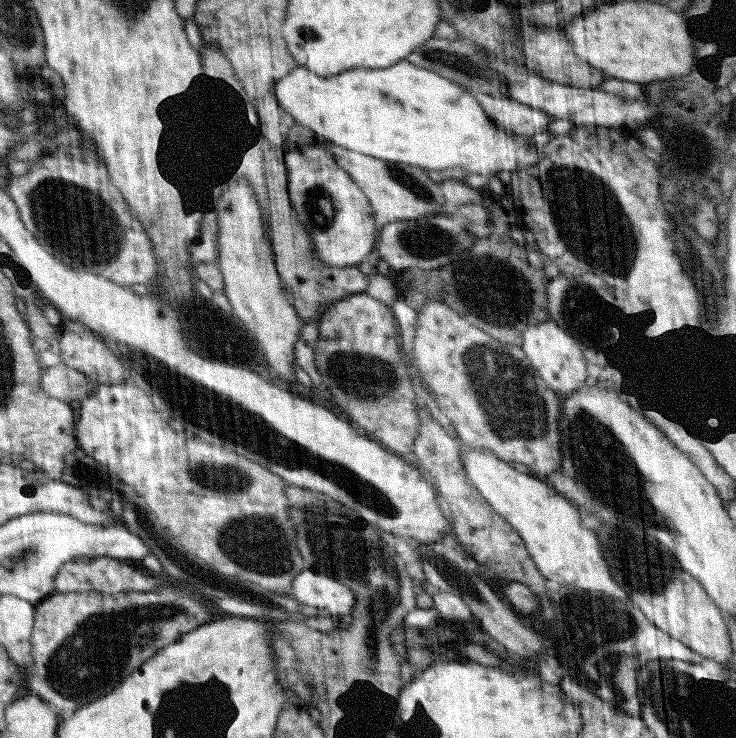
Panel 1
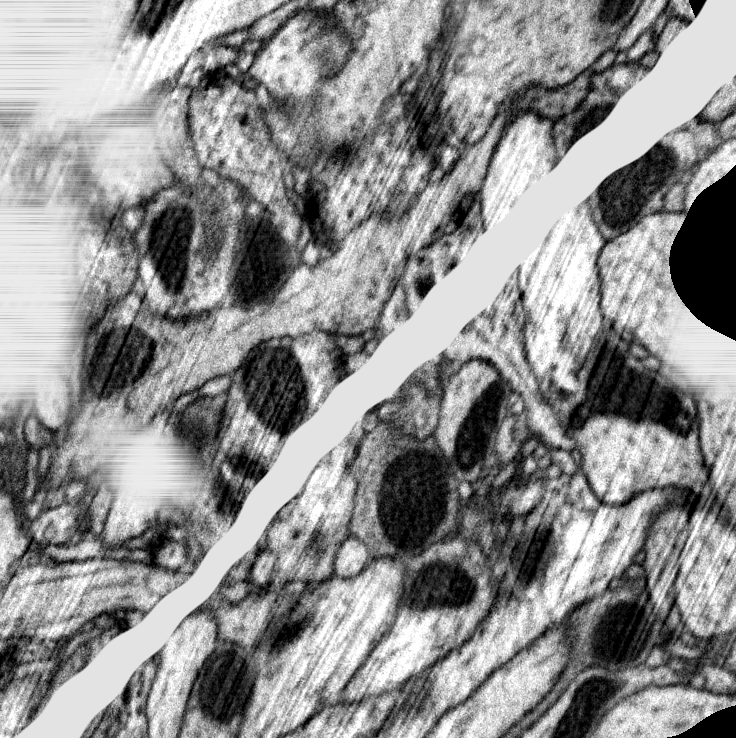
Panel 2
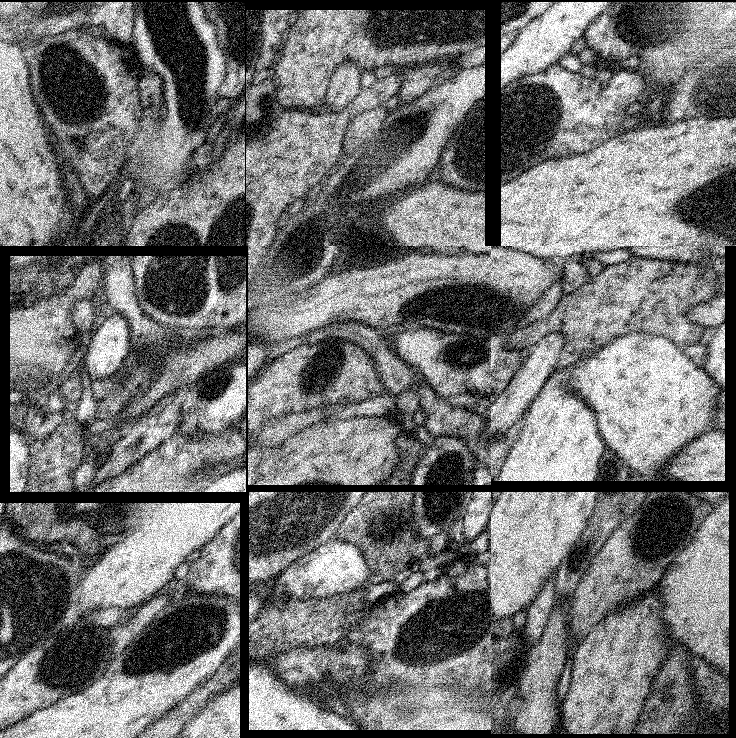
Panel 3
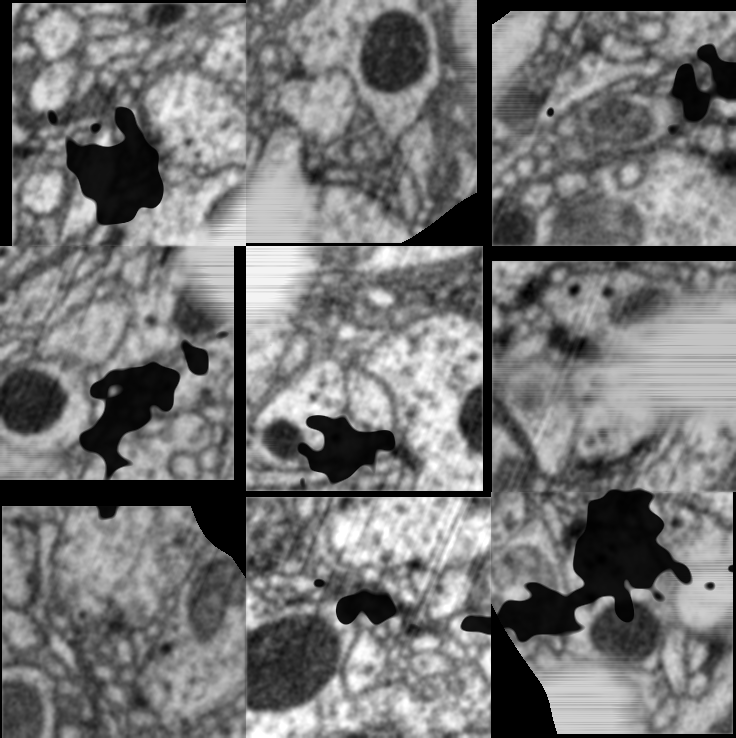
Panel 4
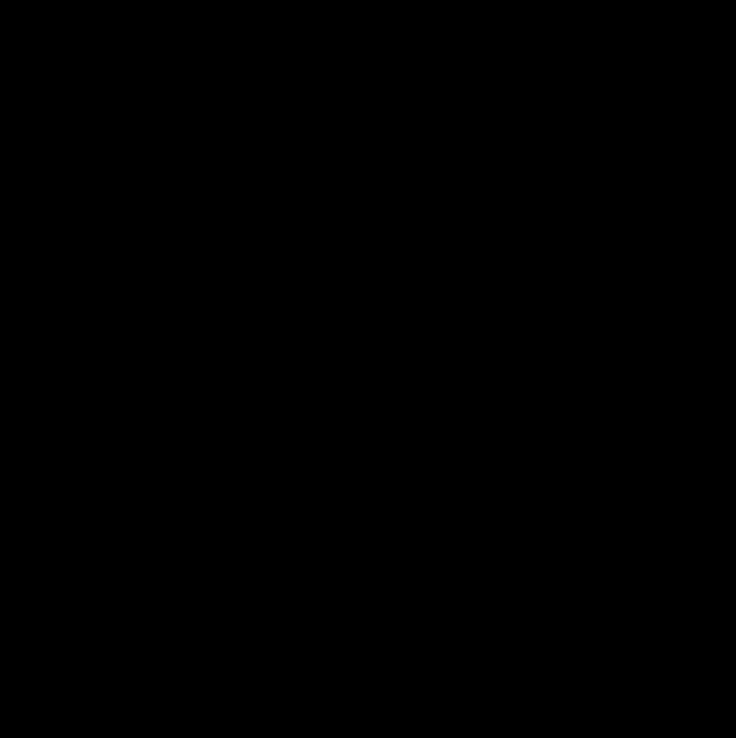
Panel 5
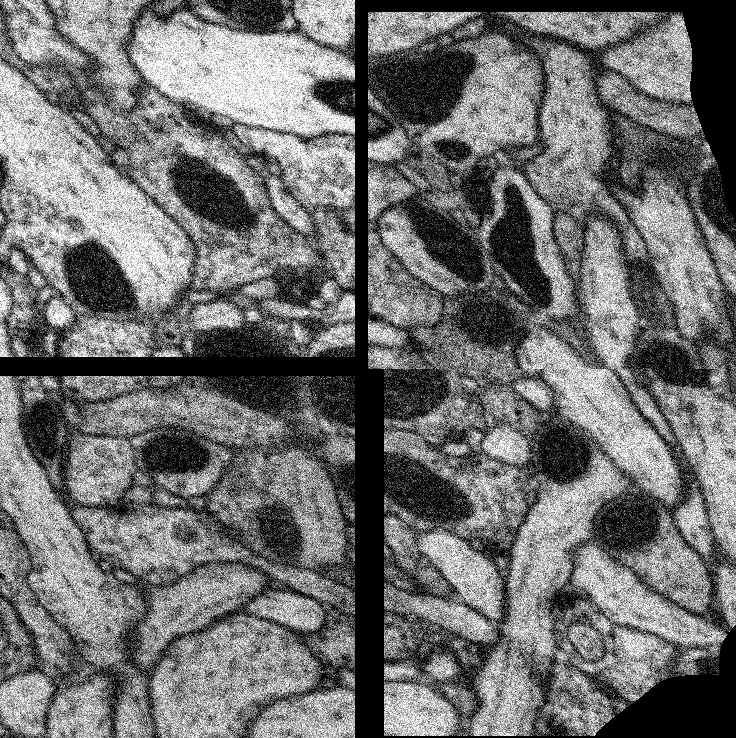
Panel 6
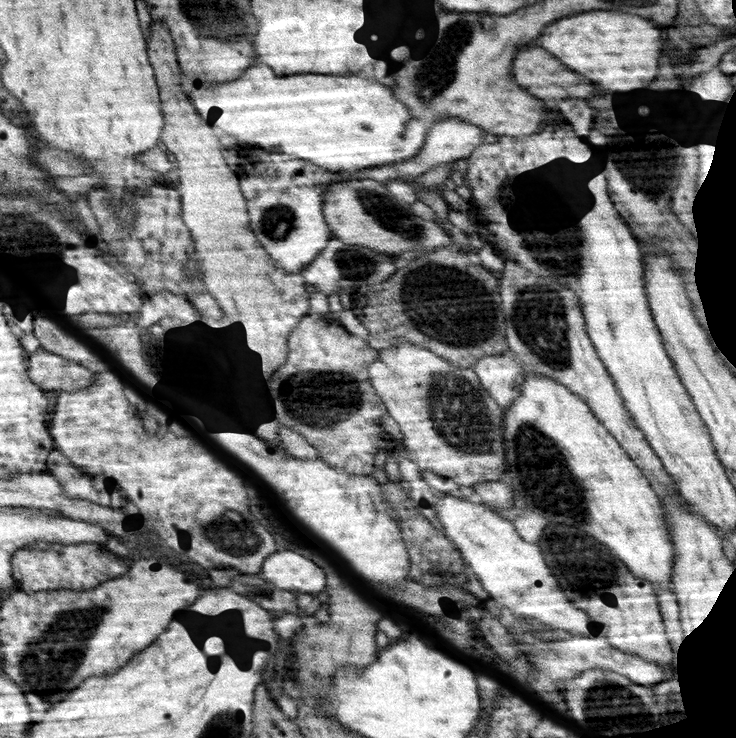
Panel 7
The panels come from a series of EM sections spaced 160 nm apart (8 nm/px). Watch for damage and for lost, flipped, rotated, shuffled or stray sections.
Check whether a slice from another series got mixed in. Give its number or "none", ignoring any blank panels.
4

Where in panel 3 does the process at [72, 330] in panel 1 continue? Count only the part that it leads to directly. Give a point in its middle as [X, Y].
[368, 123]

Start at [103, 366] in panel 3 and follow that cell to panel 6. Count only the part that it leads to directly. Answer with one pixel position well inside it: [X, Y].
[290, 608]

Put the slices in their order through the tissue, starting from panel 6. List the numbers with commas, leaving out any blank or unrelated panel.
6, 2, 7, 1, 3

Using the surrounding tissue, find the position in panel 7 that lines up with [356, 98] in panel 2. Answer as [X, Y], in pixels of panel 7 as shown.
[78, 230]

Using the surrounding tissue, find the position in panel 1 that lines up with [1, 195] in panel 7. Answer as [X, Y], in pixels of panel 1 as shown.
[54, 175]

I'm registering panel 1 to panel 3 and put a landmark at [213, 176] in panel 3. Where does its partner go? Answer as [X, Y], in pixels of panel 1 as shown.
[159, 503]

